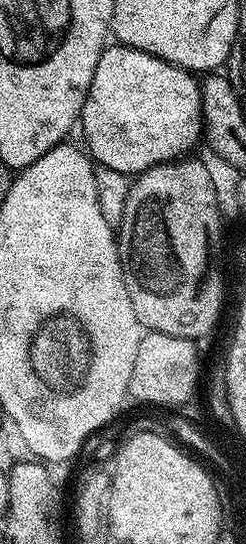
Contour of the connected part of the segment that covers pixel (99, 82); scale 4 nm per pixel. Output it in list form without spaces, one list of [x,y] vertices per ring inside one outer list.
[[[120,44],[106,45],[81,109],[79,130],[85,133],[84,145],[98,167],[126,176],[136,176],[164,162],[184,159],[188,155],[185,153],[203,138],[200,81],[183,67],[147,52]]]

